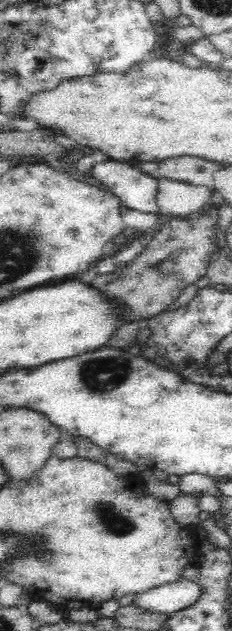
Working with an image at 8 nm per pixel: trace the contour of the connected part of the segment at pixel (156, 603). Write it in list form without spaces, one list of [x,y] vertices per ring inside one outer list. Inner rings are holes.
[[[186,580],[163,583],[158,587],[137,594],[135,604],[150,611],[159,611],[168,615],[175,611],[192,607],[205,592],[199,580]]]

